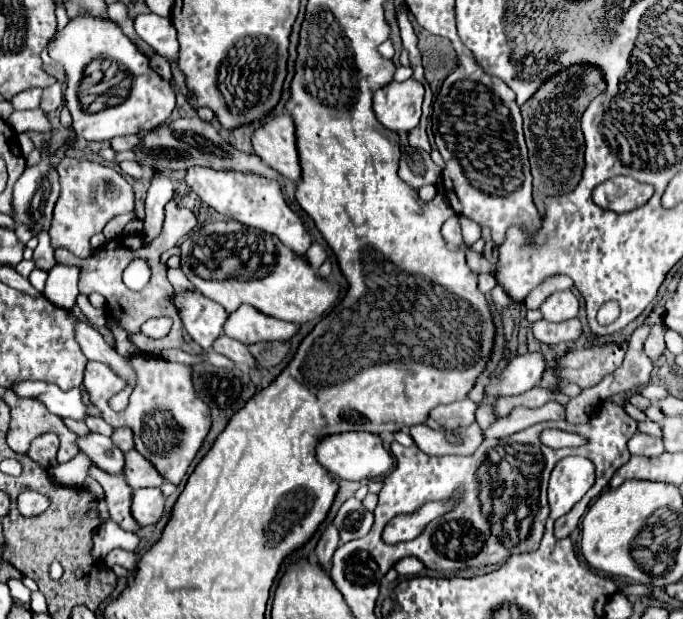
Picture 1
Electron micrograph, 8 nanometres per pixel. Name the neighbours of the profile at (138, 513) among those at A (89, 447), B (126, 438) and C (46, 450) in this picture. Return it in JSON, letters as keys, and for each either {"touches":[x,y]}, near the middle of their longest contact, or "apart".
{"A":"apart","B":"apart","C":"apart"}

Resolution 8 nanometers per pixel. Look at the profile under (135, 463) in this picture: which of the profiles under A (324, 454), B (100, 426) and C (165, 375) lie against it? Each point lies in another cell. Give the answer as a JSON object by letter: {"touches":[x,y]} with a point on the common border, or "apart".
{"A":"apart","B":"apart","C":{"touches":[149,463]}}

